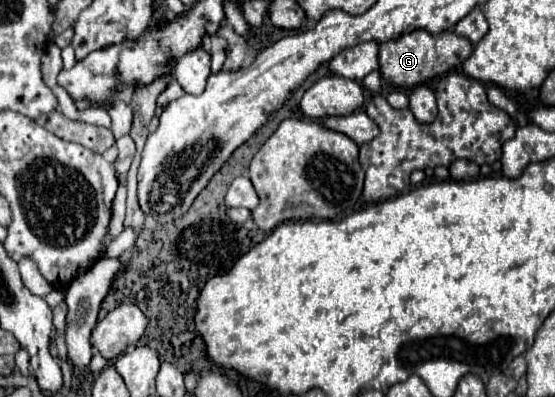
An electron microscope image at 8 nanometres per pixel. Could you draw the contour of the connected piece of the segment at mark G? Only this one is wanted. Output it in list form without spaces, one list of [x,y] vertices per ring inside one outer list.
[[[415,30],[415,32],[403,34],[397,40],[383,42],[379,46],[379,72],[385,82],[405,90],[405,88],[425,84],[427,80],[447,74],[449,70],[455,70],[465,62],[465,58],[471,56],[471,52],[473,52],[473,44],[451,30],[445,30],[437,36],[431,36],[425,30]]]

